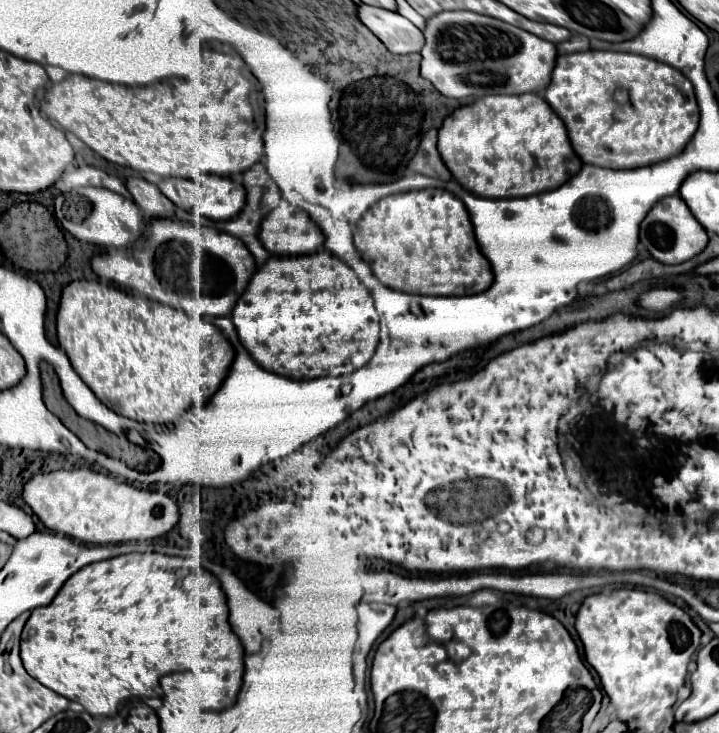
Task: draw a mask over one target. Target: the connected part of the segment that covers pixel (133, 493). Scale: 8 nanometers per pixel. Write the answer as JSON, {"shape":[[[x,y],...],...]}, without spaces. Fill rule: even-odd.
{"shape":[[[89,468],[35,474],[23,486],[23,500],[31,506],[31,510],[45,524],[45,528],[89,544],[119,544],[129,540],[151,540],[167,534],[179,522],[179,506],[169,496],[157,492],[141,492],[129,484],[117,482],[111,476],[93,472]]]}

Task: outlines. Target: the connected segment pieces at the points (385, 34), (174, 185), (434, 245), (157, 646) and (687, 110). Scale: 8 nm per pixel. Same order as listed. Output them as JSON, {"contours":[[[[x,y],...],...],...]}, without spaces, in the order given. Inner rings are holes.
{"contours":[[[[361,4],[359,18],[393,54],[409,54],[423,48],[423,32],[397,12]]],[[[209,176],[209,184],[197,184],[189,178],[165,178],[159,184],[159,190],[175,206],[195,210],[195,212],[199,212],[207,218],[213,218],[213,220],[235,218],[235,214],[239,214],[239,210],[243,210],[243,184],[235,182],[231,178],[223,178],[223,176]]],[[[413,190],[379,200],[355,224],[353,242],[379,282],[391,290],[463,296],[483,292],[493,282],[491,264],[479,252],[469,214],[463,202],[447,190]]],[[[157,552],[123,554],[77,570],[61,586],[57,598],[49,606],[31,612],[21,632],[21,660],[29,676],[53,692],[83,704],[93,716],[116,715],[118,705],[125,699],[161,698],[161,676],[195,670],[195,664],[207,662],[223,664],[223,668],[217,666],[217,684],[237,694],[243,682],[245,653],[227,616],[227,598],[219,580],[209,570],[201,568],[195,558],[177,558]]],[[[585,50],[557,56],[555,68],[551,72],[551,82],[545,90],[545,102],[563,118],[573,150],[585,164],[595,164],[603,168],[639,168],[653,164],[655,160],[667,160],[679,154],[699,124],[699,108],[693,92],[693,84],[675,68],[639,56],[631,52],[607,52],[607,50]],[[607,90],[609,101],[605,104]]]]}

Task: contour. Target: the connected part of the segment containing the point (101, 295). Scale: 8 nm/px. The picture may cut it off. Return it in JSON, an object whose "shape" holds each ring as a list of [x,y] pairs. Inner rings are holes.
{"shape":[[[75,280],[63,288],[57,310],[57,340],[75,372],[105,406],[131,420],[157,424],[173,422],[185,410],[203,406],[219,390],[235,356],[233,346],[211,322],[97,280]]]}

